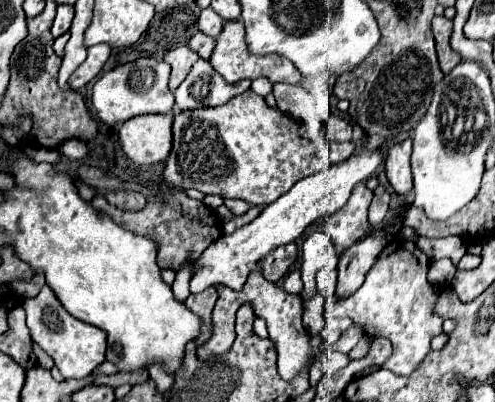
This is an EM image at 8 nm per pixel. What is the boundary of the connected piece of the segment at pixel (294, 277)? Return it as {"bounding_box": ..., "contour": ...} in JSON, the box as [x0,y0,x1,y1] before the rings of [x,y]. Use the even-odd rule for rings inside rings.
{"bounding_box":[283,268,303,294],"contour":[[[293,268],[285,274],[283,290],[289,292],[289,294],[299,294],[303,290],[303,280],[301,280],[301,270],[299,268]]]}

